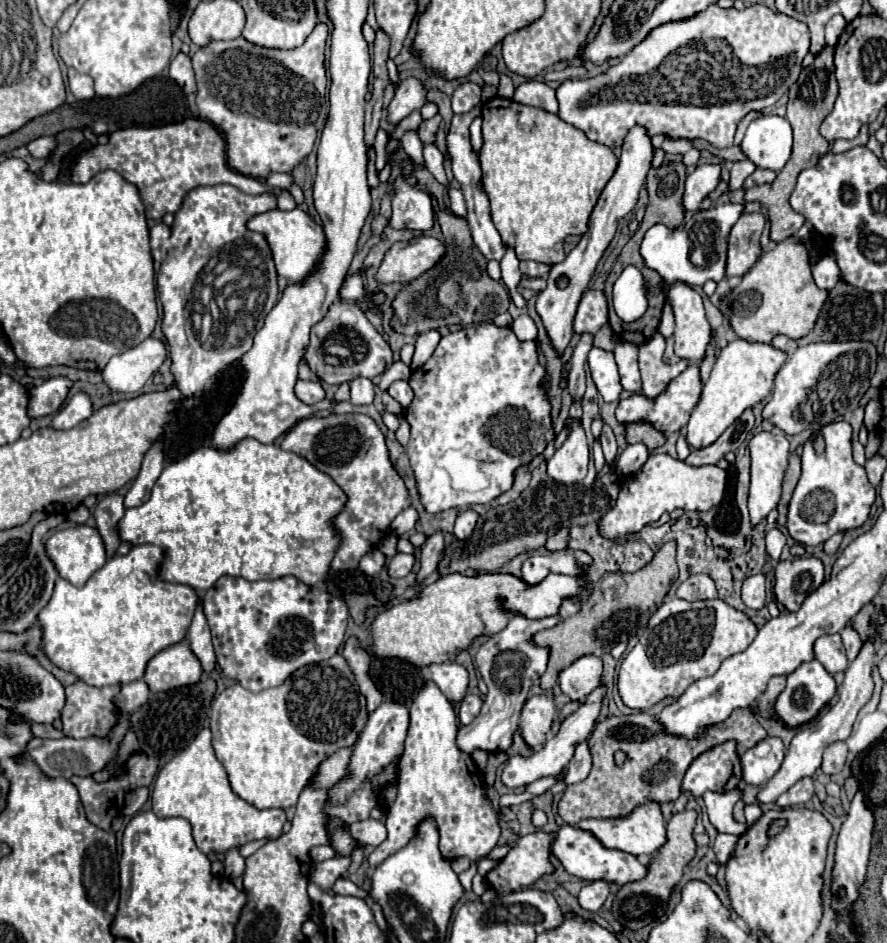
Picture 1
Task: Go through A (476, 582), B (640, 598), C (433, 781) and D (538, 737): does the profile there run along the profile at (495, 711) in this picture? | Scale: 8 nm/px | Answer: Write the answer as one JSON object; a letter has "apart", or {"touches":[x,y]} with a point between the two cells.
{"A":{"touches":[535,618]},"B":{"touches":[553,627]},"C":{"touches":[459,747]},"D":{"touches":[520,713]}}

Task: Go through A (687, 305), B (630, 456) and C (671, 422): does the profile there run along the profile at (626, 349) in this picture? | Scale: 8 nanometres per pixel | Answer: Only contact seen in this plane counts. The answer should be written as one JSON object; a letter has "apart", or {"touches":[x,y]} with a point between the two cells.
{"A":"apart","B":"apart","C":{"touches":[633,394]}}

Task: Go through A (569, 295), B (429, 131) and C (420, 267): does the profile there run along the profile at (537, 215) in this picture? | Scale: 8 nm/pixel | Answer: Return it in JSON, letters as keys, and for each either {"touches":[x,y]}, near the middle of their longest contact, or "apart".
{"A":{"touches":[599,196]},"B":"apart","C":"apart"}

